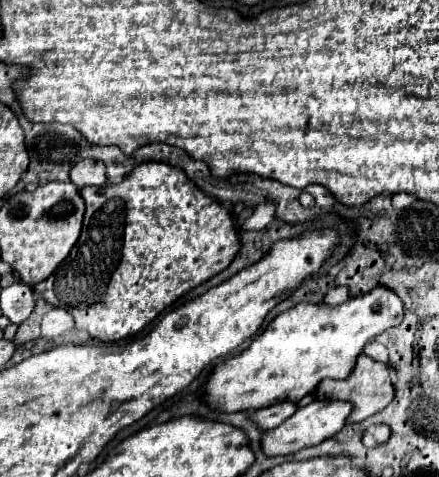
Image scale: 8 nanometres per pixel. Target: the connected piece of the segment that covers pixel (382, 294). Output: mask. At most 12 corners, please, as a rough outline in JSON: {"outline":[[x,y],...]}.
{"outline":[[383,285],[341,305],[299,303],[205,401],[255,411],[345,379],[363,347],[401,325]]}

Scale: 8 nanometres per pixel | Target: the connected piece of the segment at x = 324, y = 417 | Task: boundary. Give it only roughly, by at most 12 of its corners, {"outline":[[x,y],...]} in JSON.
{"outline":[[313,401],[261,439],[267,455],[289,455],[347,425],[349,401]]}

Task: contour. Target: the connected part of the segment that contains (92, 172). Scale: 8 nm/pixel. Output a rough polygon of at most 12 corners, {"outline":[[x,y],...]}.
{"outline":[[83,159],[71,167],[81,189],[105,185],[105,163]]}

